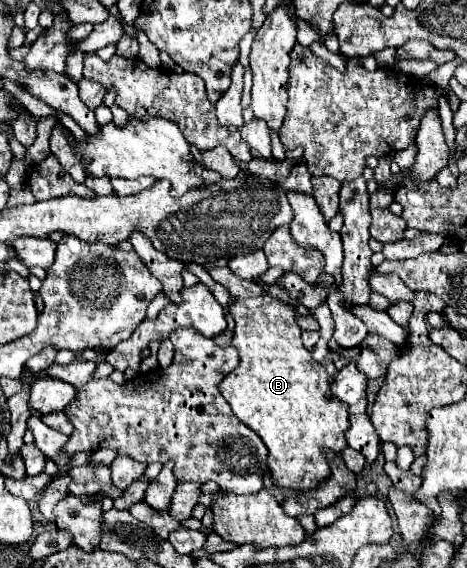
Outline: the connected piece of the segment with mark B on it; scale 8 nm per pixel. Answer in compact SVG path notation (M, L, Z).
M267 294L257 298L233 298L227 306L227 312L235 320L233 330L233 346L239 352L239 366L231 370L219 384L219 392L231 404L235 416L245 422L251 430L259 434L259 438L269 448L267 468L277 486L287 486L293 490L307 490L317 486L321 480L329 476L329 464L321 454L321 448L331 448L333 452L341 452L345 442L345 430L349 428L347 404L337 400L329 390L329 376L325 368L311 358L311 354L303 348L301 328L295 322L293 306L273 300Z

